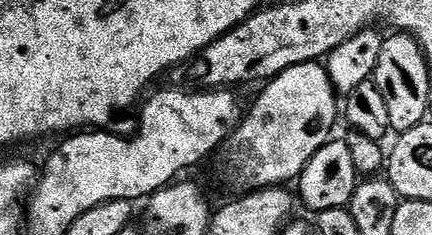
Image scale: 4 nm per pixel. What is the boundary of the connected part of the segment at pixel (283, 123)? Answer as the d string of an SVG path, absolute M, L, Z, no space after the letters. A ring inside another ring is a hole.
M317 61L284 69L278 77L269 79L261 90L249 114L247 111L222 147L226 164L224 172L241 190L273 189L288 184L284 182L295 181L313 158L314 152L318 152L331 139L330 132L340 116L340 100L329 80L327 67Z

